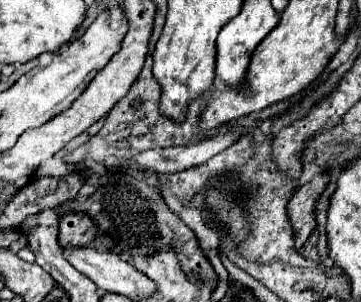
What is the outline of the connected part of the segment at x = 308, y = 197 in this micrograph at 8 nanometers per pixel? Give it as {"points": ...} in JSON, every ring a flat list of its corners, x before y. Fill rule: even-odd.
{"points":[[320,173,310,183,302,185,300,189,296,189,296,193,292,195,292,199,288,203,290,221,292,221,294,237,296,237,296,249,300,249,306,243,306,239,312,233,312,229,316,227,316,221,314,221,316,201,324,193,328,181,330,181,328,175,326,173]]}

